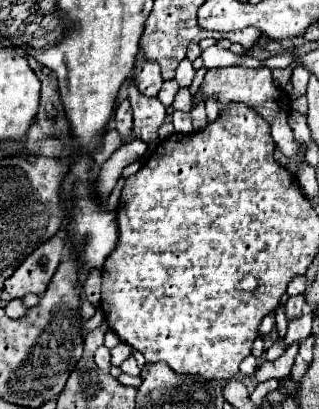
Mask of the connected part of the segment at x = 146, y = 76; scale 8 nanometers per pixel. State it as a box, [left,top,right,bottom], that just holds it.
[133,61,163,97]

